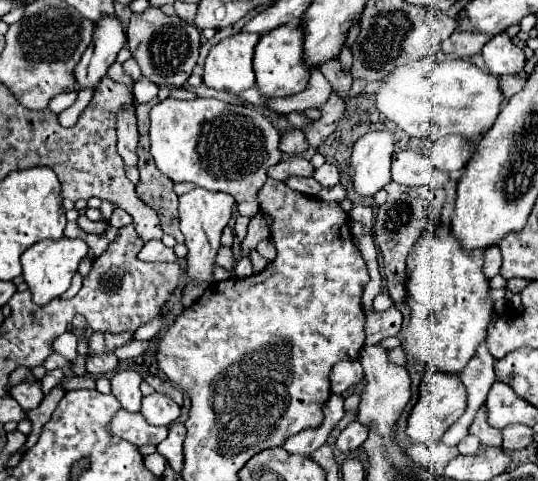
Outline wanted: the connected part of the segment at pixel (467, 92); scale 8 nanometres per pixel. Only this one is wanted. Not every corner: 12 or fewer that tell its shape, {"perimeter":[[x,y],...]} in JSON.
{"perimeter":[[457,59],[397,67],[377,109],[409,137],[475,141],[503,99]]}

